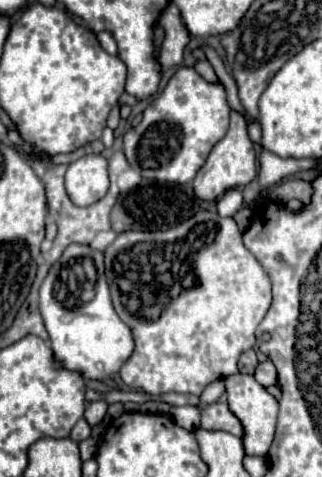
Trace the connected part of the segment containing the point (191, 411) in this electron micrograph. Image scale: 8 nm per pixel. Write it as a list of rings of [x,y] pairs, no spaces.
[[[171,407],[169,409],[171,417],[175,419],[177,425],[183,425],[183,429],[191,429],[195,431],[199,427],[199,409],[197,407]]]

